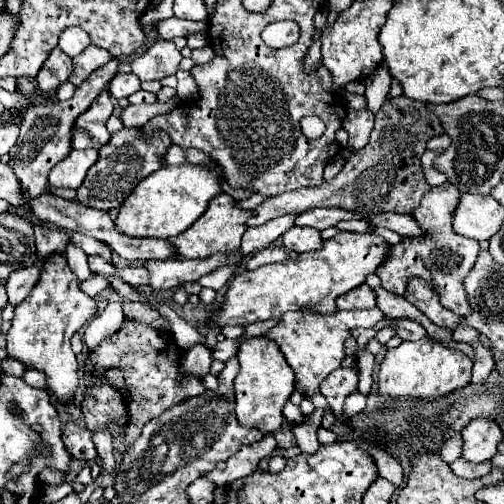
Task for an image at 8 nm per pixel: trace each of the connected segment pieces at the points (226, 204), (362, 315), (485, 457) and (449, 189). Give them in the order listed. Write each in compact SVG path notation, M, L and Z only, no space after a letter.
M227 193L217 195L215 199L209 201L207 211L189 229L185 229L181 235L177 235L177 239L167 239L169 243L173 243L173 247L177 251L177 259L205 259L217 251L221 251L221 253L239 251L241 237L247 229L245 221L249 219L251 211L235 209L233 203L235 201L231 195L227 195Z
M379 307L373 309L353 309L353 311L341 311L337 309L335 315L313 315L313 311L287 311L279 325L275 325L271 331L267 331L267 337L277 341L279 349L283 351L287 363L295 371L295 389L301 391L303 399L311 401L317 407L325 407L327 399L321 395L319 387L327 379L327 375L341 367L345 355L345 341L351 337L351 331L355 327L375 327L385 315Z
M475 419L463 429L463 455L461 457L471 463L491 461L501 441L503 441L503 433L495 421Z
M451 183L433 187L421 201L421 205L413 211L415 221L427 231L425 237L421 239L407 239L399 245L393 245L389 251L389 257L385 263L377 269L377 277L383 281L383 289L387 289L393 295L405 295L405 287L409 285L409 279L421 277L433 285L433 289L439 293L441 305L459 313L459 315L469 315L469 299L465 295L463 279L465 275L473 269L473 263L479 253L479 243L469 237L461 237L453 233L451 229L451 215L453 209L457 207L459 201L459 191Z

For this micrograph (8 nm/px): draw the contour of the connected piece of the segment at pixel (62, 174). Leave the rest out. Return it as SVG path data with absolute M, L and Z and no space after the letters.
M73 149L61 163L57 163L51 169L49 183L59 189L77 189L83 183L87 169L95 161L97 161L97 149L85 149L85 151Z

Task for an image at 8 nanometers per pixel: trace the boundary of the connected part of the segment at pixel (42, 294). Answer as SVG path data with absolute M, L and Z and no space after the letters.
M53 255L43 263L43 273L29 297L15 307L13 325L7 333L7 357L21 361L23 365L45 373L47 391L57 397L59 407L67 407L79 389L77 357L71 349L71 335L79 331L85 321L93 319L97 307L93 297L79 289L79 279L67 267L63 255Z

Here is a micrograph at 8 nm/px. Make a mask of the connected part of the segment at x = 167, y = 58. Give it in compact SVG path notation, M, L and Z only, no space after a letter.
M159 39L141 57L133 61L131 69L141 81L151 81L173 75L177 71L179 61L181 61L181 53L175 49L173 41Z

